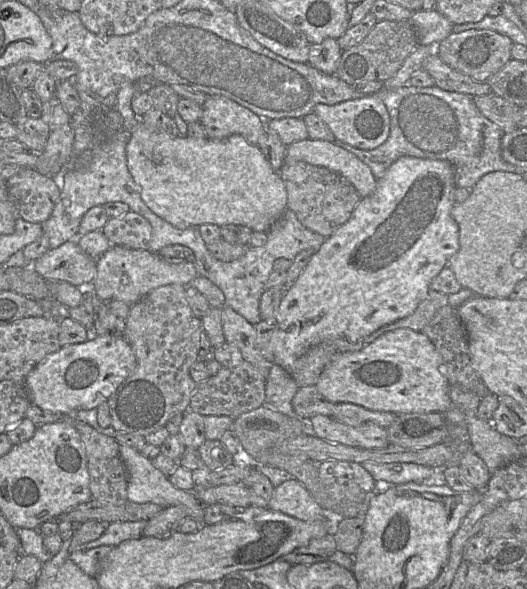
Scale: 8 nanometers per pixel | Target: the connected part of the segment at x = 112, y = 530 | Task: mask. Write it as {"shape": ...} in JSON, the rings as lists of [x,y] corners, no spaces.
{"shape":[[[147,520],[111,522],[106,525],[104,533],[98,539],[82,545],[79,551],[100,546],[115,547],[124,541],[138,539],[142,537],[147,523]]]}

